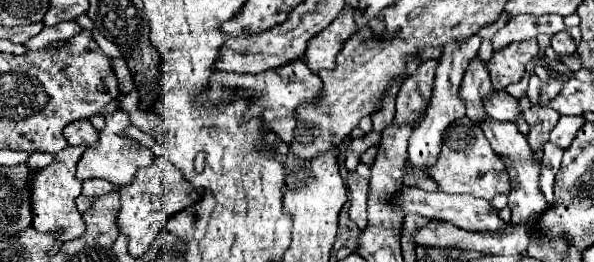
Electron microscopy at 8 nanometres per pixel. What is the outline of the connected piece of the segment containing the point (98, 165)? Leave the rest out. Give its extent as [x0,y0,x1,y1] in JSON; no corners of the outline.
[77,109,155,185]

